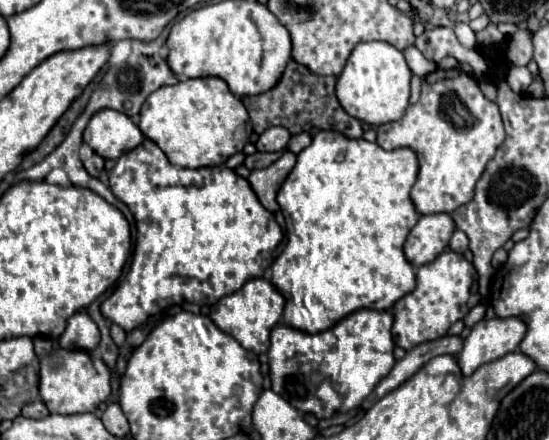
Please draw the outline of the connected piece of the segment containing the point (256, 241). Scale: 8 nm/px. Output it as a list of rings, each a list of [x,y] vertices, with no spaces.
[[[150,139],[116,161],[110,189],[134,213],[136,242],[130,271],[100,309],[126,333],[168,307],[184,301],[214,305],[244,281],[262,277],[282,241],[282,229],[260,205],[248,179],[228,167],[176,169]]]

